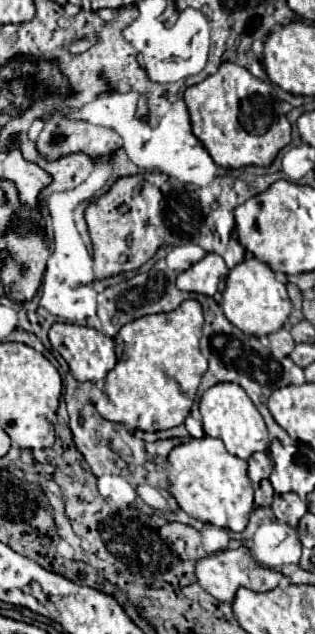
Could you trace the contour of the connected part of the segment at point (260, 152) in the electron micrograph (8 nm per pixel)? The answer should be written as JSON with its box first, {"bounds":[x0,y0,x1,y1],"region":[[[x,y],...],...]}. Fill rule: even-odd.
{"bounds":[184,62,290,168],"region":[[[222,62],[216,74],[187,88],[184,102],[190,112],[194,136],[222,168],[270,166],[276,154],[290,144],[290,122],[286,116],[284,122],[278,120],[270,86],[238,64]]]}

